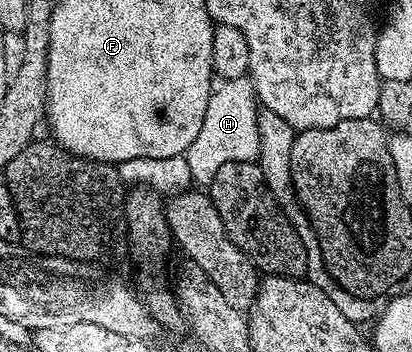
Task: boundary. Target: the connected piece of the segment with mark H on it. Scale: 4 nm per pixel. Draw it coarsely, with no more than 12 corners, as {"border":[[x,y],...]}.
{"border":[[247,78],[212,89],[185,155],[192,183],[258,159],[259,109]]}

